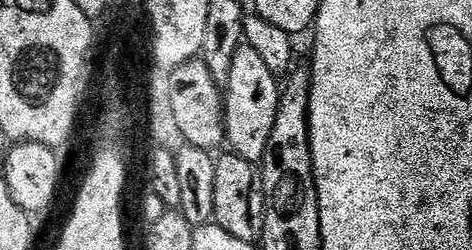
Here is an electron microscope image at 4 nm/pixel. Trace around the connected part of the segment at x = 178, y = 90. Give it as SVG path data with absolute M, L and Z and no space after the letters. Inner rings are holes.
M194 58L193 60L189 60L185 64L181 64L177 69L170 71L169 74L169 118L173 123L174 129L175 126L179 129L179 134L183 137L182 141L189 146L196 146L197 148L201 148L202 150L209 150L212 152L218 151L217 148L220 145L221 147L225 142L225 94L221 89L220 83L217 83L213 80L213 76L209 76L209 68L205 68L205 64L203 63L202 58Z

